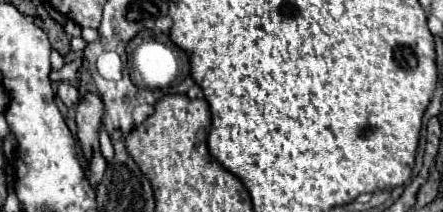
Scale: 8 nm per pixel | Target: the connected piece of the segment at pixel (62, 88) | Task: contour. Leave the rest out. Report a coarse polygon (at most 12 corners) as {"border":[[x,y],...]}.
{"border":[[58,83],[56,95],[66,107],[78,101],[78,89],[70,83]]}

